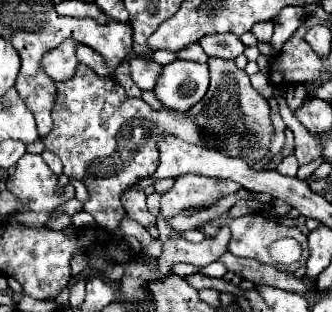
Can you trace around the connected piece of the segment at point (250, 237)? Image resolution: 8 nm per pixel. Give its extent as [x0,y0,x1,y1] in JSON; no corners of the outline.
[201,213,307,263]

